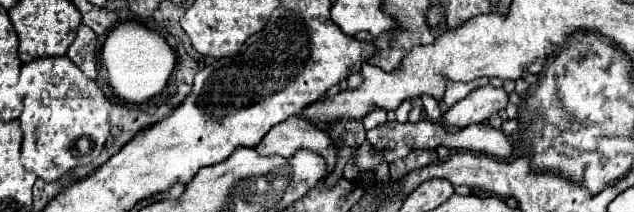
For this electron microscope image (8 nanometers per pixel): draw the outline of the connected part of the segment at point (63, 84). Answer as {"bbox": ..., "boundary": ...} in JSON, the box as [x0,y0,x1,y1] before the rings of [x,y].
{"bbox":[19,57,109,183],"boundary":[[[41,57],[33,63],[23,65],[23,75],[29,85],[29,91],[23,99],[23,113],[19,117],[23,129],[21,145],[21,163],[27,171],[33,171],[43,181],[51,183],[63,177],[69,169],[77,165],[87,165],[99,157],[103,145],[109,137],[109,99],[97,87],[97,83],[83,75],[83,71],[69,57]]]}

